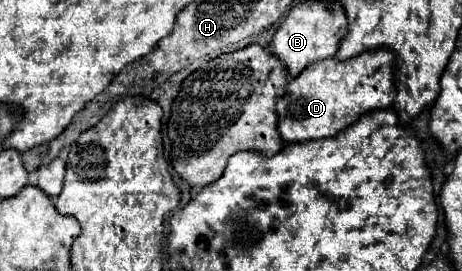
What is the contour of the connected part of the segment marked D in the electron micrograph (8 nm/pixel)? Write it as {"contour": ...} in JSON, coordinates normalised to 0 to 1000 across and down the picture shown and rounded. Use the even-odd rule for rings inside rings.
{"contour":[[[814,173],[814,188],[788,188],[749,225],[719,210],[719,218],[693,218],[667,240],[658,262],[649,262],[649,277],[628,292],[623,343],[597,387],[602,476],[606,476],[610,513],[619,528],[649,528],[649,520],[671,520],[671,513],[719,506],[745,469],[762,461],[779,424],[797,417],[801,402],[848,395],[857,365],[853,269],[857,269],[857,196],[844,173]]]}

